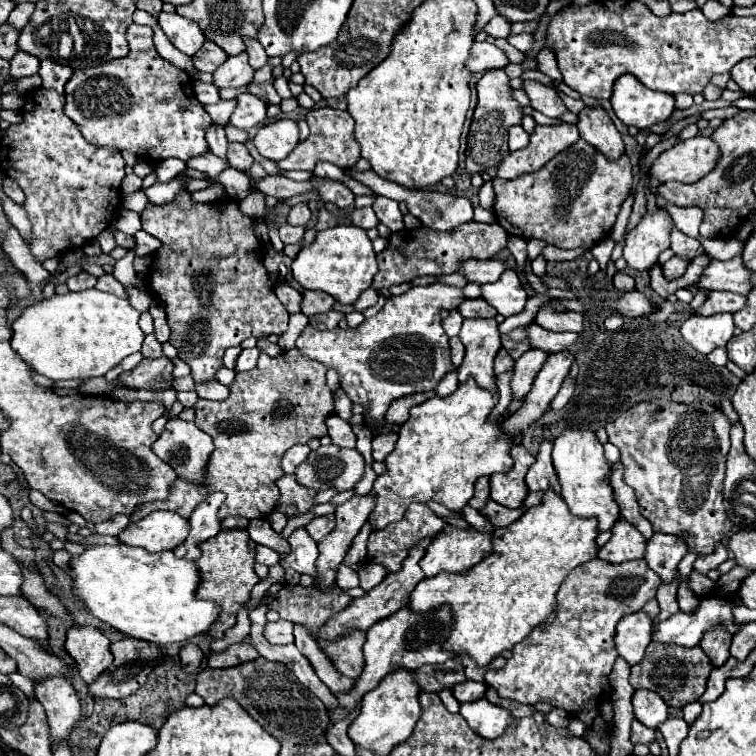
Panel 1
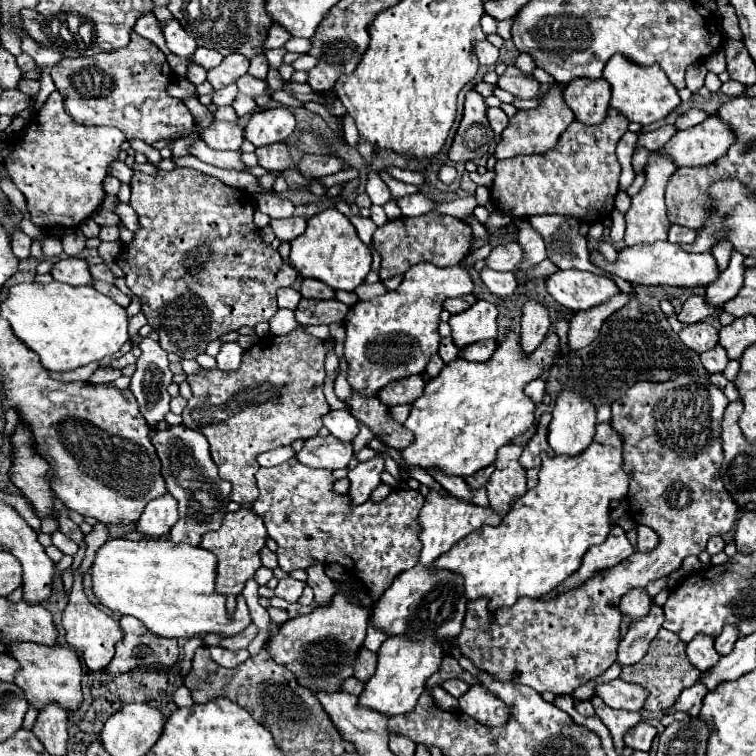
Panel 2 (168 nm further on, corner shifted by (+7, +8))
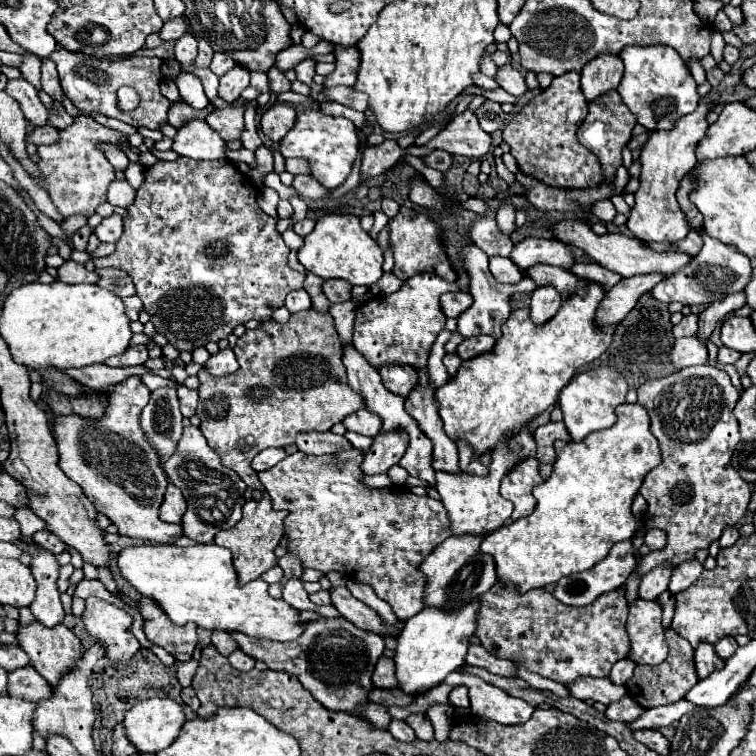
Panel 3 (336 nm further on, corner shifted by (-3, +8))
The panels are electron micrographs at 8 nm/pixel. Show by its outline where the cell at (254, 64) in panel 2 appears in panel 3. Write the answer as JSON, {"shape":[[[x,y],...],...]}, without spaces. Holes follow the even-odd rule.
{"shape":[[[274,65],[268,69],[268,79],[270,79],[270,89],[276,93],[290,91],[290,81],[284,77],[284,73]]]}

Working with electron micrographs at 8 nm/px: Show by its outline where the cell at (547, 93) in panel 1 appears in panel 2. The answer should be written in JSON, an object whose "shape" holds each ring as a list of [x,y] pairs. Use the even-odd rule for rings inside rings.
{"shape":[[[510,65],[506,69],[506,73],[502,77],[498,77],[498,87],[520,99],[538,97],[538,81],[532,75],[524,75],[514,65]]]}

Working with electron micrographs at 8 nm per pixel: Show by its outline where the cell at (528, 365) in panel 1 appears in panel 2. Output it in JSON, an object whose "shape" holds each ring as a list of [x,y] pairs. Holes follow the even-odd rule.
{"shape":[[[526,301],[522,305],[522,321],[520,321],[522,349],[526,353],[532,353],[544,339],[548,327],[550,327],[548,307],[538,301]]]}

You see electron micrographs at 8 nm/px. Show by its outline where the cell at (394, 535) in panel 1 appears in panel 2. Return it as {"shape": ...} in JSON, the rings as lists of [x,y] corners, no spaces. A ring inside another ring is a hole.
{"shape":[[[296,457],[290,461],[270,467],[270,469],[258,469],[256,473],[260,497],[246,505],[252,507],[260,517],[264,517],[264,525],[268,529],[268,535],[278,543],[278,565],[282,571],[292,573],[294,569],[308,569],[308,565],[342,565],[352,577],[356,577],[368,593],[372,593],[372,601],[378,601],[382,593],[388,589],[392,579],[402,573],[404,569],[414,567],[420,555],[420,509],[424,505],[424,497],[420,491],[392,491],[386,499],[380,503],[368,499],[362,505],[350,505],[350,497],[338,495],[332,491],[334,475],[328,469],[308,469]]]}

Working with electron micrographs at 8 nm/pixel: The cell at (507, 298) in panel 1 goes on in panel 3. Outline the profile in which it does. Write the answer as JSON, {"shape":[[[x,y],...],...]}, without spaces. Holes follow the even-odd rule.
{"shape":[[[502,257],[490,259],[490,273],[498,283],[518,283],[524,277],[522,271],[510,259],[502,259]]]}

